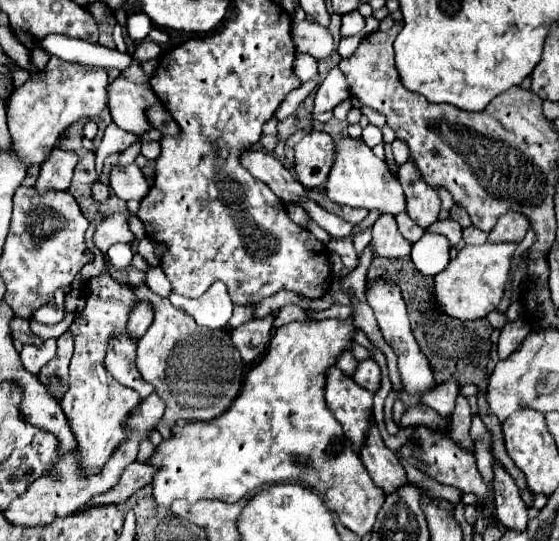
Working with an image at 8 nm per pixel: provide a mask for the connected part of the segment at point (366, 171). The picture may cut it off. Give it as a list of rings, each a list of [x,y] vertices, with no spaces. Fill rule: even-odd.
[[[353,138],[341,140],[335,146],[335,166],[329,172],[327,186],[321,192],[331,202],[343,204],[343,206],[355,206],[355,208],[361,206],[361,208],[367,208],[367,210],[377,208],[377,210],[389,212],[393,216],[407,212],[407,200],[405,200],[405,194],[403,194],[401,182],[387,172],[385,162],[381,158],[377,158],[371,152],[371,148],[355,142]]]

